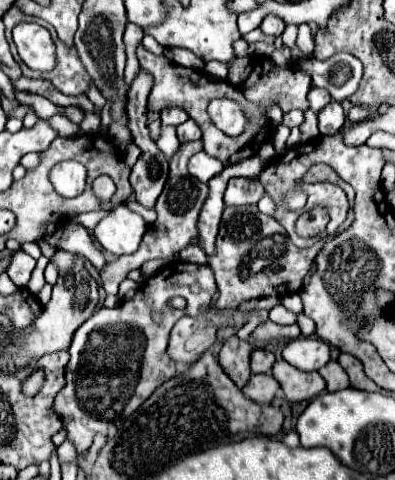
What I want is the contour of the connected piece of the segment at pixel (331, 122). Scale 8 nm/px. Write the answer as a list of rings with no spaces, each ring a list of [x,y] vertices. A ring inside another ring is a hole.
[[[329,102],[321,112],[319,112],[319,132],[321,134],[335,134],[341,130],[345,122],[345,114],[339,102]]]

